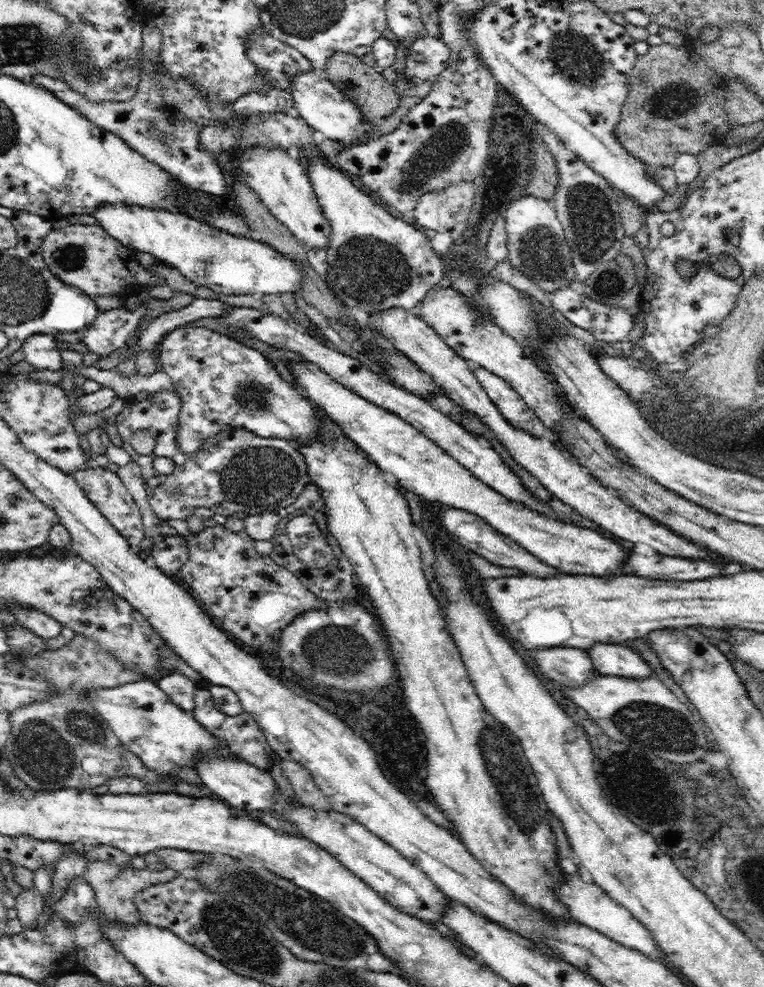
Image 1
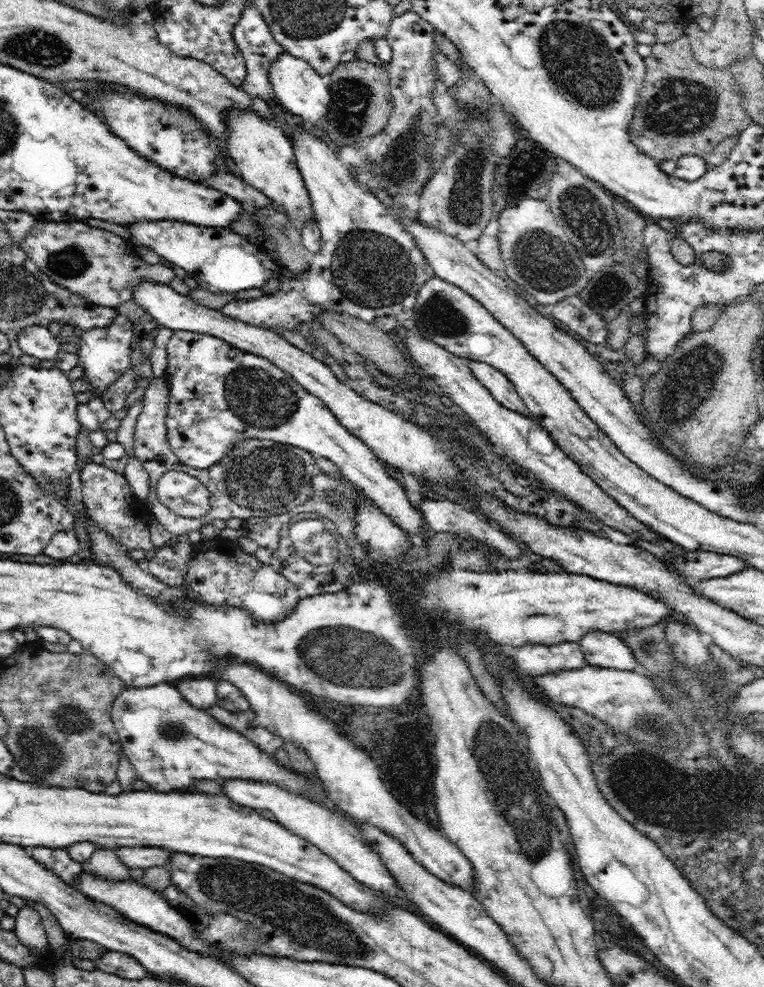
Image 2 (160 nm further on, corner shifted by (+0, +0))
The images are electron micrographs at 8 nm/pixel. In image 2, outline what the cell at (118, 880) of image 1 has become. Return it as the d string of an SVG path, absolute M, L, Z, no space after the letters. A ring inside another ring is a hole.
M110 848L97 849L89 860L81 864L84 871L93 876L104 877L108 881L136 881L142 882L140 879L134 879L130 876L130 867L126 867L122 860L116 855L115 850Z

